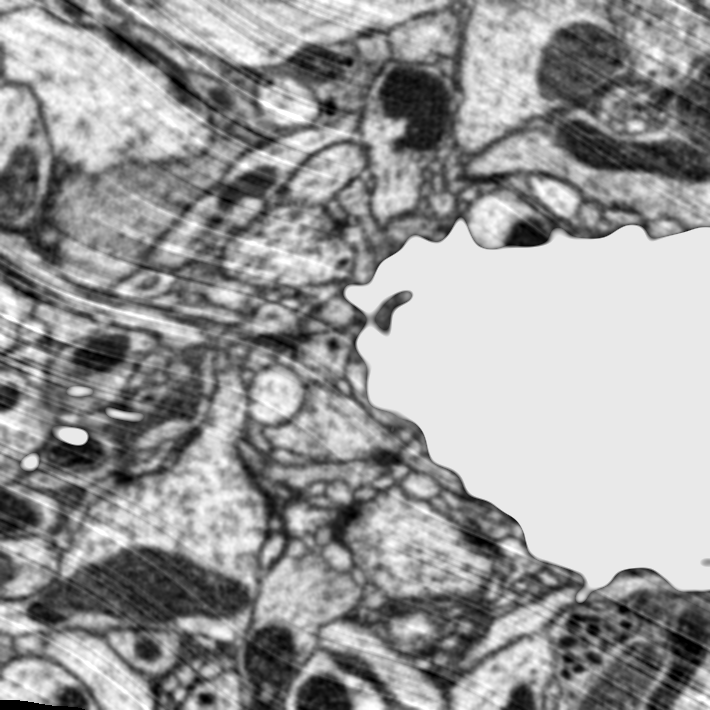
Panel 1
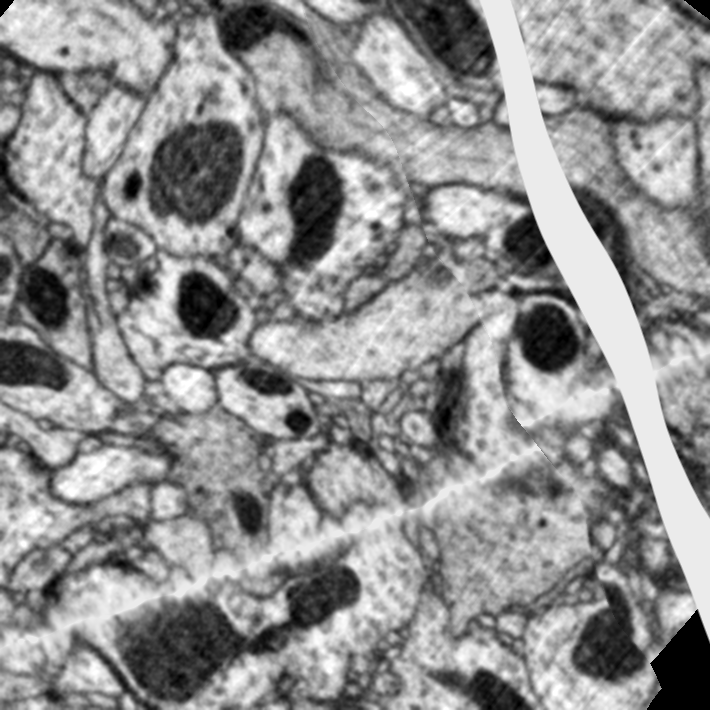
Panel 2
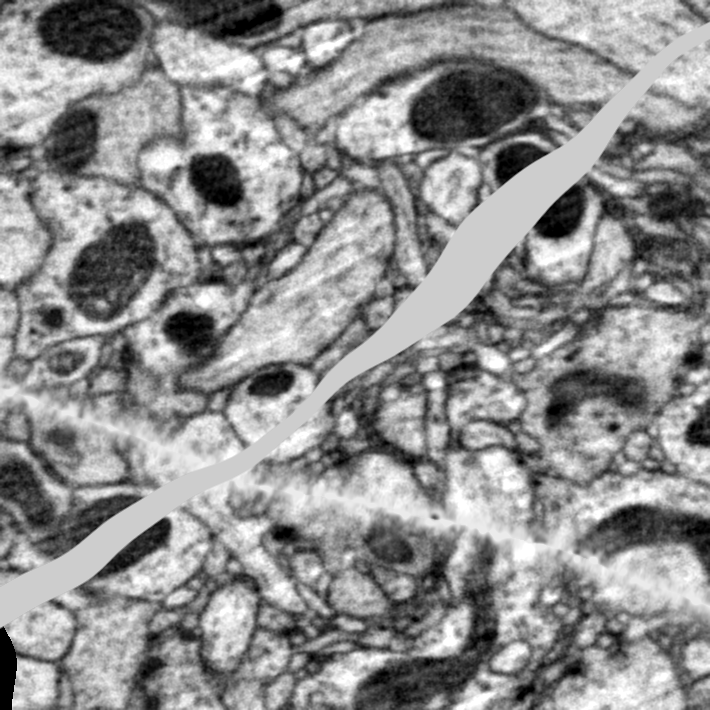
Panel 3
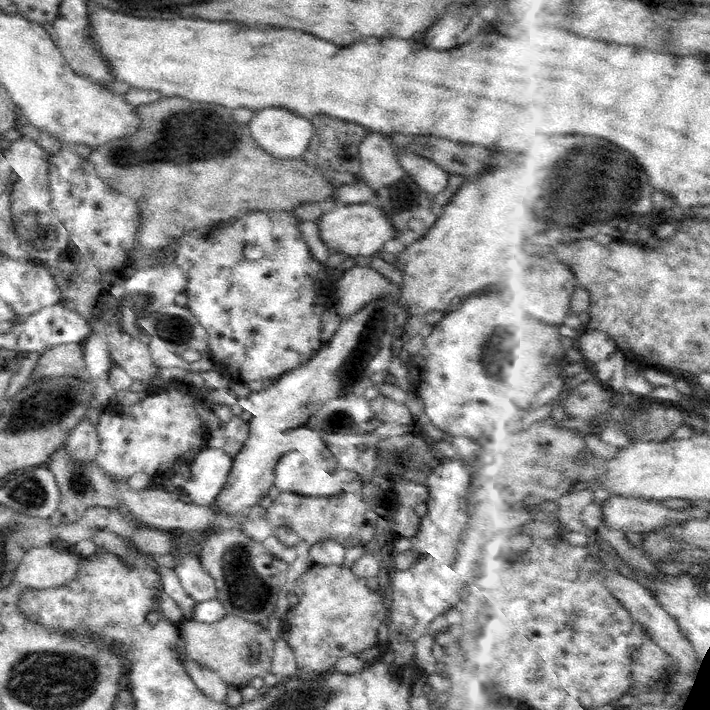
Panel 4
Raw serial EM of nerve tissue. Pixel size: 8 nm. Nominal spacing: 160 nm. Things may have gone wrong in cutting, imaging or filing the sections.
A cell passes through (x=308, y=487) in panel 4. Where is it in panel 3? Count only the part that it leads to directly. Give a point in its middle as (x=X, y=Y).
(x=277, y=407)

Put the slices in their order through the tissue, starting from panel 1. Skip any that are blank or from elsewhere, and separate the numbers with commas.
1, 4, 2, 3

